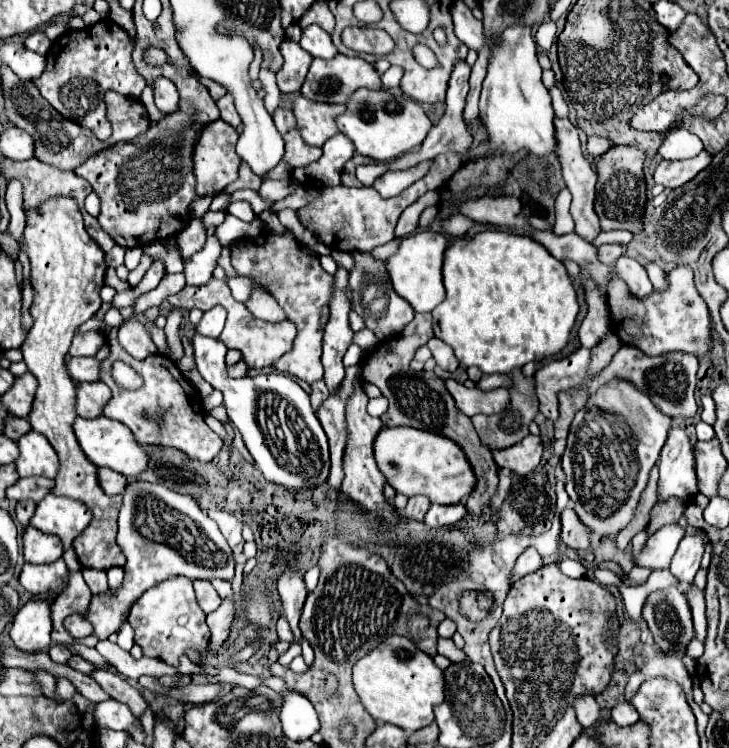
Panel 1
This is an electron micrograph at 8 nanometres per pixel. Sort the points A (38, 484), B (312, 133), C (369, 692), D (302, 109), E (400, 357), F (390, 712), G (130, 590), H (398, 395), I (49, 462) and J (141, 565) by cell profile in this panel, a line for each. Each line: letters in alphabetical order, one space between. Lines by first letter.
A
B D
C F
E H
G J
I

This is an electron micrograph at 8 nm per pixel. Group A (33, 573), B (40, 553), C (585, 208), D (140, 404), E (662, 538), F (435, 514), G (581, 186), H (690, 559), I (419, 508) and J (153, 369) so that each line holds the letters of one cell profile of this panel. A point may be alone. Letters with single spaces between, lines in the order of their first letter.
A
B
C G
D J
E
F
H
I

